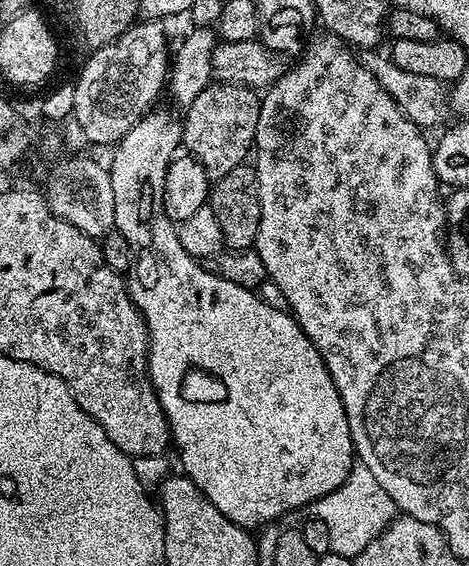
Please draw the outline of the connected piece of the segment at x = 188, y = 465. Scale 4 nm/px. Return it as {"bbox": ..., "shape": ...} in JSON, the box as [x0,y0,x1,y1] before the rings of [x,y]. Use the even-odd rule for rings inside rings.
{"bbox":[108,108,356,531],"shape":[[[155,108],[135,123],[132,131],[117,142],[113,150],[114,158],[108,161],[110,178],[112,179],[112,195],[114,196],[114,229],[124,239],[128,239],[131,249],[136,251],[132,268],[128,273],[128,288],[135,307],[141,309],[146,320],[146,329],[150,332],[150,356],[148,368],[150,382],[154,385],[156,395],[160,399],[160,407],[170,425],[170,435],[173,448],[178,448],[178,457],[182,460],[181,472],[200,487],[202,494],[241,529],[251,531],[261,530],[269,526],[270,521],[282,517],[285,513],[294,513],[297,509],[305,510],[313,501],[319,501],[324,495],[336,491],[348,479],[350,470],[356,464],[356,454],[352,443],[352,431],[348,427],[348,415],[344,411],[344,403],[340,399],[340,391],[336,391],[336,383],[316,347],[304,335],[298,322],[286,309],[268,307],[258,298],[254,289],[245,289],[236,283],[228,283],[228,279],[220,279],[203,267],[184,247],[180,247],[178,226],[166,216],[164,207],[164,177],[172,158],[179,152],[182,140],[182,122],[173,117],[166,109]]]}

